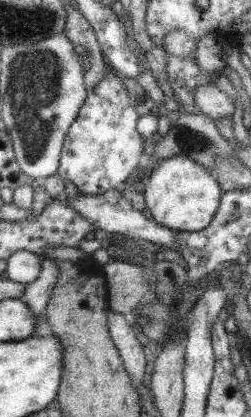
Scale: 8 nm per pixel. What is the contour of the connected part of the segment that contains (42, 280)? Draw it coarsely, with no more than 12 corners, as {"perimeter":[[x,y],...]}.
{"perimeter":[[43,258],[36,279],[19,297],[38,325],[58,277],[54,260]]}

